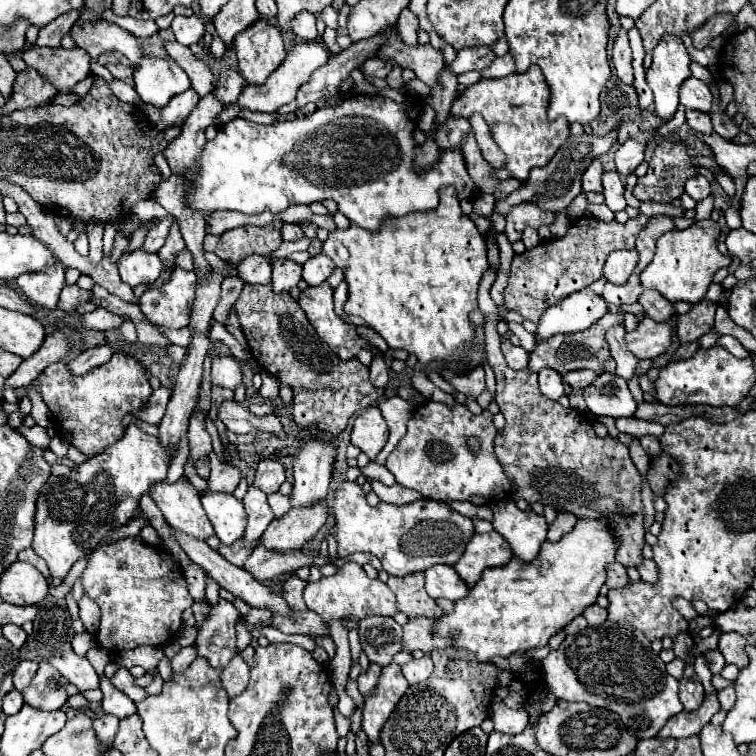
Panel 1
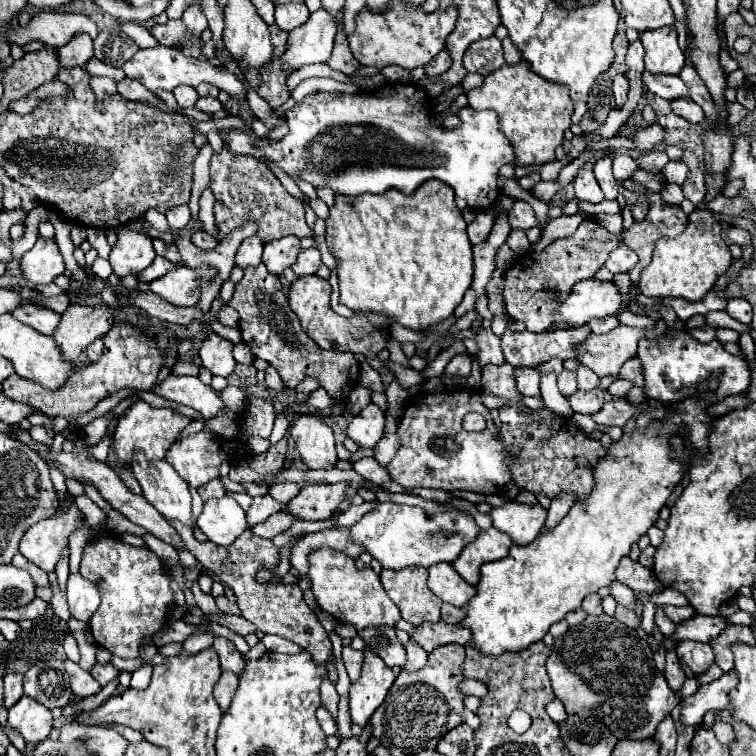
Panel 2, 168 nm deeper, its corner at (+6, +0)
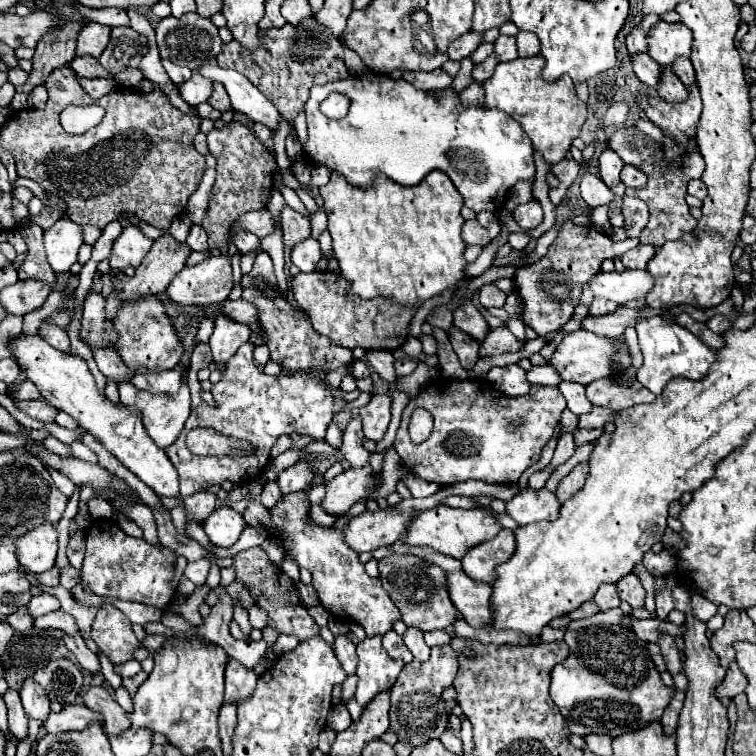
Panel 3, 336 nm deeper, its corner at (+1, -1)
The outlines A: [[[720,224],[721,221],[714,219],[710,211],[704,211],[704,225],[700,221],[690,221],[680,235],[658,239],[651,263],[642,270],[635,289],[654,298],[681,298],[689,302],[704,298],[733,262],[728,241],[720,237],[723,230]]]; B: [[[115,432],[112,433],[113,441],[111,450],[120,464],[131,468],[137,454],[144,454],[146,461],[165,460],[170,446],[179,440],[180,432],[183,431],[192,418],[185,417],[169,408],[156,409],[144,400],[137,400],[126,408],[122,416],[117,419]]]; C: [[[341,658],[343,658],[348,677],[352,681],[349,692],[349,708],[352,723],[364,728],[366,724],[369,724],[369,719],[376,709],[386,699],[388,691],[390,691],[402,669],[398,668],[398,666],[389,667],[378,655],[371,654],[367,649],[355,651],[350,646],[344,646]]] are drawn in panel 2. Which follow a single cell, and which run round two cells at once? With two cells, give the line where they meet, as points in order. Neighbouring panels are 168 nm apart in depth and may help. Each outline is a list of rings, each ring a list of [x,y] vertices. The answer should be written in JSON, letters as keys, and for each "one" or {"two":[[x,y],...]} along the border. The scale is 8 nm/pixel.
{"A":"one","B":"one","C":{"two":[[365,650],[359,679],[352,683]]}}

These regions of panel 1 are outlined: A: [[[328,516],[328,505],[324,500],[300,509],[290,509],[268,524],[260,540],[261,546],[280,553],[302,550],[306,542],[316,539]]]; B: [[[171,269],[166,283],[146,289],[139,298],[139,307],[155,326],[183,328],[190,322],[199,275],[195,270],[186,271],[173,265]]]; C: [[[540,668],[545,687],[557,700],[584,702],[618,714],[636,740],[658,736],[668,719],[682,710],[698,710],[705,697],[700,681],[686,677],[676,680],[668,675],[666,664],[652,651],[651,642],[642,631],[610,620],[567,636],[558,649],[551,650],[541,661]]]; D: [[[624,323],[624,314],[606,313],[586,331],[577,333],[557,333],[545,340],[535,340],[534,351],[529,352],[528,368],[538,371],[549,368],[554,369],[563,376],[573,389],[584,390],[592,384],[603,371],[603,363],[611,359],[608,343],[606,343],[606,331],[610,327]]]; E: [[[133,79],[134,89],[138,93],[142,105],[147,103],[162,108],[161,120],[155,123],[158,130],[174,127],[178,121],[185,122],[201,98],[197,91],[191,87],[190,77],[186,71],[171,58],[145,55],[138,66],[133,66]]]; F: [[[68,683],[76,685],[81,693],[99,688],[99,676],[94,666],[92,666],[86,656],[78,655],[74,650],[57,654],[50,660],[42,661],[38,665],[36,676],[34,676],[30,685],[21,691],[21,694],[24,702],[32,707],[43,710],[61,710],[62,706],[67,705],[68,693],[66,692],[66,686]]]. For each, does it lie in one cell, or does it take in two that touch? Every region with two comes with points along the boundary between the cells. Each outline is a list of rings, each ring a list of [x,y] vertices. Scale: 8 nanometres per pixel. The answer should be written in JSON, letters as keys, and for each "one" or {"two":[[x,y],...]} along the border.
{"A":"one","B":"one","C":{"two":[[678,680],[677,694],[684,709]]},"D":{"two":[[598,374],[589,368],[579,368],[565,372],[562,375]]},"E":{"two":[[190,87],[175,94],[162,108]]},"F":{"two":[[49,660],[58,671],[69,682]]}}

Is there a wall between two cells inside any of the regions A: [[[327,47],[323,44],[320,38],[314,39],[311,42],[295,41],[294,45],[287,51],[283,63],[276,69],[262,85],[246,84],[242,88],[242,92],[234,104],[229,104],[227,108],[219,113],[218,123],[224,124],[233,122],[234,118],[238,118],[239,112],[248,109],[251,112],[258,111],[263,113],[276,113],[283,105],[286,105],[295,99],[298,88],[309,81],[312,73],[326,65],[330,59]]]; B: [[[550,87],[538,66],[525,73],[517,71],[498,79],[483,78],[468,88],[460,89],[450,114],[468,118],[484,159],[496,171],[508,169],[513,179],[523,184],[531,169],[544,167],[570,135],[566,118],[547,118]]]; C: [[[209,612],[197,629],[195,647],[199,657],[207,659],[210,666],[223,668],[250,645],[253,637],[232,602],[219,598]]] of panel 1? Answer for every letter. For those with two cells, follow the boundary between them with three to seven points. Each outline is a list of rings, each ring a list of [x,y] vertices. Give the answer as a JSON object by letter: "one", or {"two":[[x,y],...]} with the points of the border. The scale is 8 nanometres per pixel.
{"A":"one","B":{"two":[[466,117],[472,113],[478,113],[483,118],[494,142],[506,155],[505,167]]},"C":{"two":[[240,620],[234,626],[235,646],[239,652]]}}

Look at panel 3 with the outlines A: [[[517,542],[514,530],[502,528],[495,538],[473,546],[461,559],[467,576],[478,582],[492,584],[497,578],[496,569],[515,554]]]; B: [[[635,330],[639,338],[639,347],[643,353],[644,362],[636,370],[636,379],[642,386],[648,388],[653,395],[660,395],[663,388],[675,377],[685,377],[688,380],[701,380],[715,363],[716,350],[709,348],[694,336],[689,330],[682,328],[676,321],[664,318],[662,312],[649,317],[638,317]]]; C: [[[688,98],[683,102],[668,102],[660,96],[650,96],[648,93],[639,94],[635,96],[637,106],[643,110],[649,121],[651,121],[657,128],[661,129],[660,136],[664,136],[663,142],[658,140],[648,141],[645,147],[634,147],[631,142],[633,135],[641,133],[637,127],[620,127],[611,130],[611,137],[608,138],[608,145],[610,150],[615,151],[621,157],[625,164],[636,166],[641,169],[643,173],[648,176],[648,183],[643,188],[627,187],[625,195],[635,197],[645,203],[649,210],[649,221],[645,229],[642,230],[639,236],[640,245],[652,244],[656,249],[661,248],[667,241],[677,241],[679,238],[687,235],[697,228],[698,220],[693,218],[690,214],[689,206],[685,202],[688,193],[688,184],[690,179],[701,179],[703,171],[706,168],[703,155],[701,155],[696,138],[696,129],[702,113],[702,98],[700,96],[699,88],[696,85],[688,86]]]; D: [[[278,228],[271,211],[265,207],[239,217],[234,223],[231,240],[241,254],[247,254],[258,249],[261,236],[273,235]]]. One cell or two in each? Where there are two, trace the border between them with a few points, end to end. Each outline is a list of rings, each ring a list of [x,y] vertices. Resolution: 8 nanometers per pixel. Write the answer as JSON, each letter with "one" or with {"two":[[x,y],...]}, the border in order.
{"A":"one","B":"one","C":"one","D":{"two":[[233,230],[243,228],[260,236]]}}

